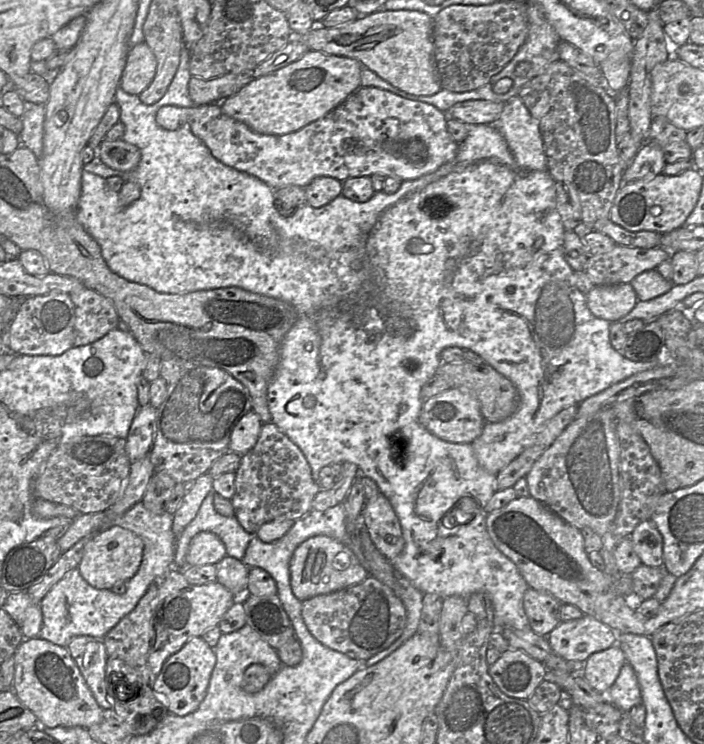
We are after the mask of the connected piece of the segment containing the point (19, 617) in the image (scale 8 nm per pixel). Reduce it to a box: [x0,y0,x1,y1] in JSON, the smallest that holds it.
[2,591,43,639]

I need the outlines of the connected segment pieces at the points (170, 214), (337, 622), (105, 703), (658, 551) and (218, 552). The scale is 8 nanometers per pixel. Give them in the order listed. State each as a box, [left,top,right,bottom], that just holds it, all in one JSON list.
[[75,46,668,630],[302,576,406,660],[66,636,114,710],[630,521,663,567],[186,531,226,566]]

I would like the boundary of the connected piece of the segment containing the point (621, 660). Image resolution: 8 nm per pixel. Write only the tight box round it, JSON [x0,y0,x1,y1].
[577,644,625,694]

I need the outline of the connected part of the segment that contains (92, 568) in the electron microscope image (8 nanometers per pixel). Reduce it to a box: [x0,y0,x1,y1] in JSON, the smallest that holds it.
[77,526,144,589]

